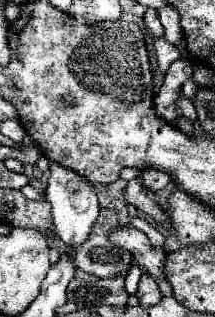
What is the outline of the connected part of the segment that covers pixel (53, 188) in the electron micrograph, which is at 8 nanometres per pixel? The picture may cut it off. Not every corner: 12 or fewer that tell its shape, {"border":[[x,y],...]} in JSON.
{"border":[[51,163],[45,199],[63,245],[87,241],[99,217],[95,187]]}

